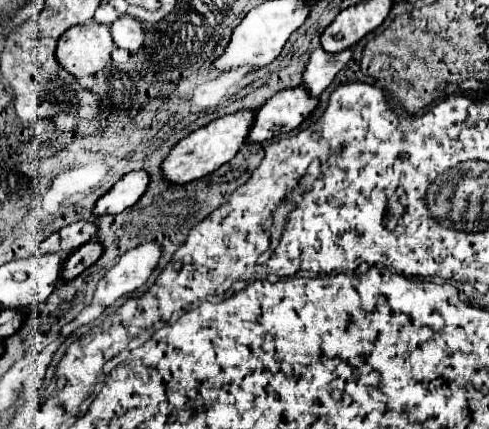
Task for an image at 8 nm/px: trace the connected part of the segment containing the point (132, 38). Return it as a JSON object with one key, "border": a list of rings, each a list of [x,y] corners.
{"border":[[[121,16],[117,22],[111,24],[111,36],[113,36],[117,48],[123,48],[131,54],[141,50],[143,34],[145,32],[143,32],[139,20],[135,20],[131,16]]]}

